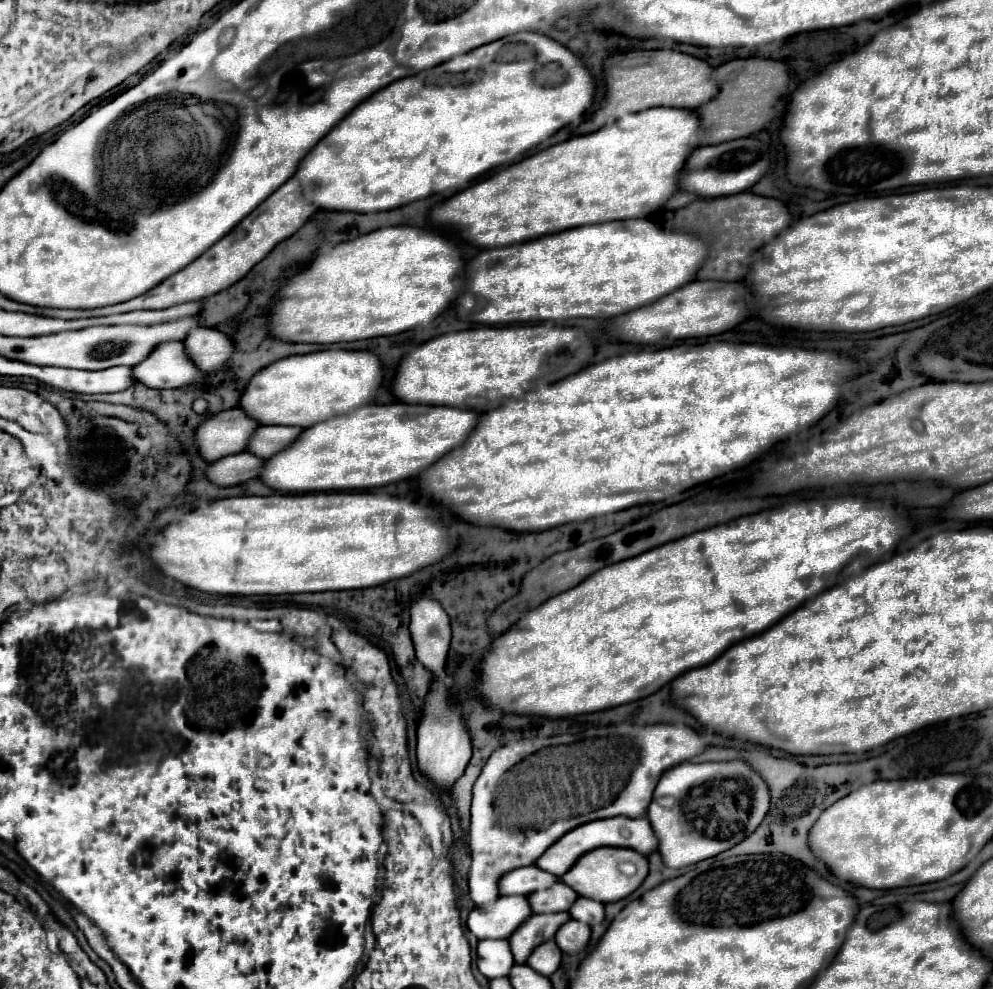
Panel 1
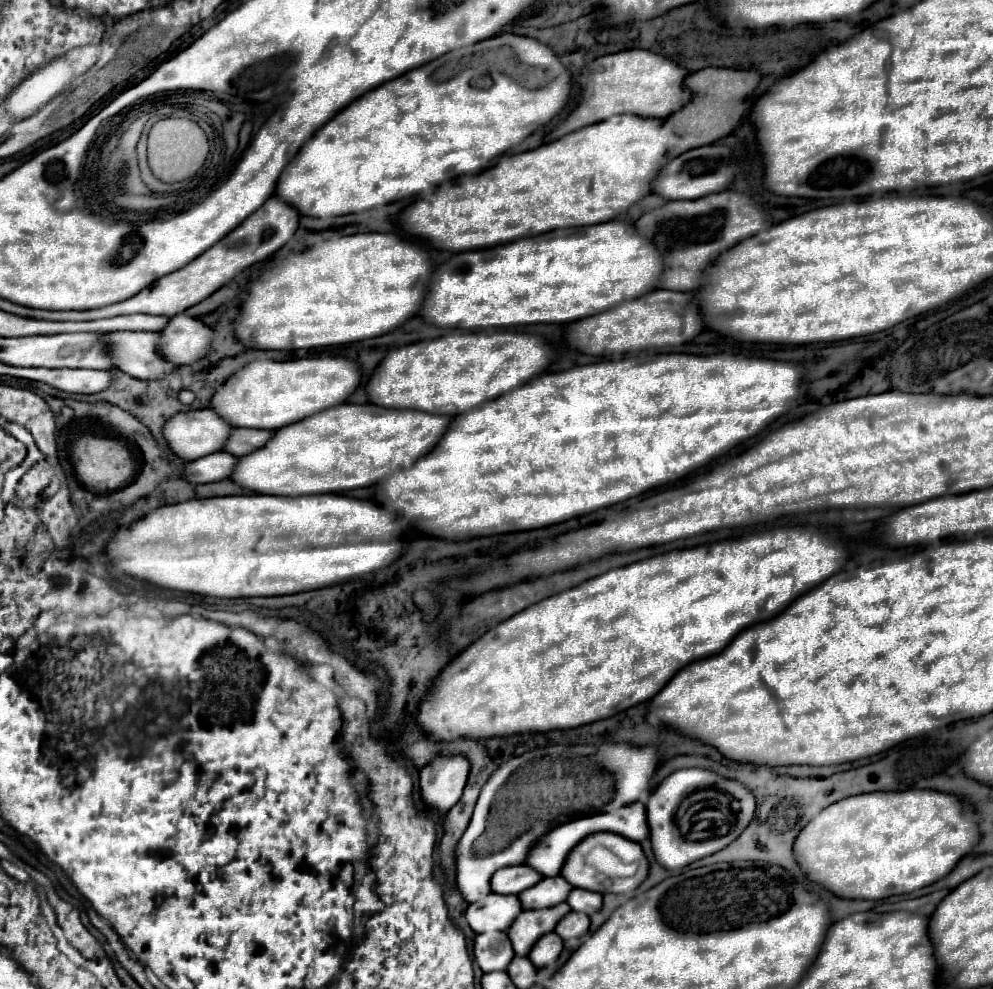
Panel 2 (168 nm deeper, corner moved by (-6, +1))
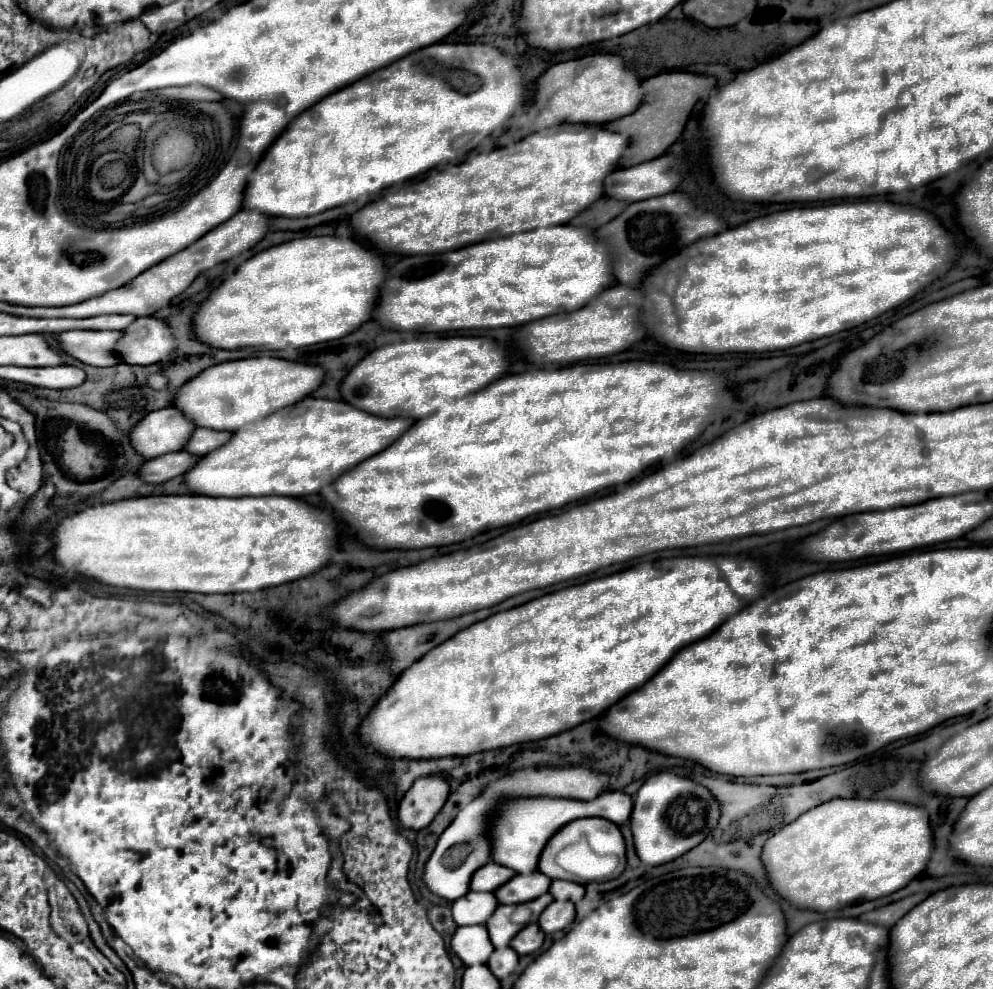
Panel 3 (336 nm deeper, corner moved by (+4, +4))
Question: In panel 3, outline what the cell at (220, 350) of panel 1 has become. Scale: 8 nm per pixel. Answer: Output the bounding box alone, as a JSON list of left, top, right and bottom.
[118,317,174,365]

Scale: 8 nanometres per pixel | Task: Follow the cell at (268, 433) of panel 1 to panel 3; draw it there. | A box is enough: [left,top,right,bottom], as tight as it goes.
[188,429,232,455]

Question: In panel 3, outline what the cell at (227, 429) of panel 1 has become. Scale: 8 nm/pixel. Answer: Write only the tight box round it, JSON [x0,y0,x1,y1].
[130,407,194,459]

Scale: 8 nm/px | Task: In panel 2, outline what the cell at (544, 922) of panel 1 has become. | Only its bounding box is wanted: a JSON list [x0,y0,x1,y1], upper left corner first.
[506,902,570,956]

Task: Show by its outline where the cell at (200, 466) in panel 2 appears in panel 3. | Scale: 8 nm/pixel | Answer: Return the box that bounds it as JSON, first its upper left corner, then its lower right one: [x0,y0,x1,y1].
[140,451,200,483]

